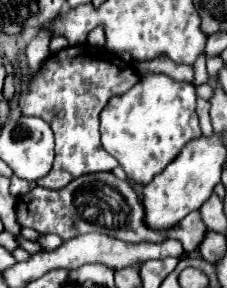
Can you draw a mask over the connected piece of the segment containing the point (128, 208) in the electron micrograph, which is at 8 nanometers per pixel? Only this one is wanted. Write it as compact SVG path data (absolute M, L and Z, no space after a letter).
M96 172L96 174L80 176L60 190L48 190L48 188L36 186L34 190L18 198L16 214L18 214L20 226L34 228L40 234L58 234L62 240L70 240L72 236L86 234L86 232L104 232L108 236L116 236L126 242L176 238L182 242L186 252L198 250L200 240L204 240L208 232L200 216L200 210L190 212L184 220L180 220L180 224L176 224L176 228L168 228L164 232L146 228L144 208L136 192L132 190L130 182L118 180L112 172Z

